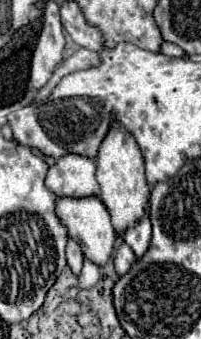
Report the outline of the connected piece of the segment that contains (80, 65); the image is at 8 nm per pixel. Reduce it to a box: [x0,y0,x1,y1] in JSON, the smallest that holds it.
[44,49,100,91]

